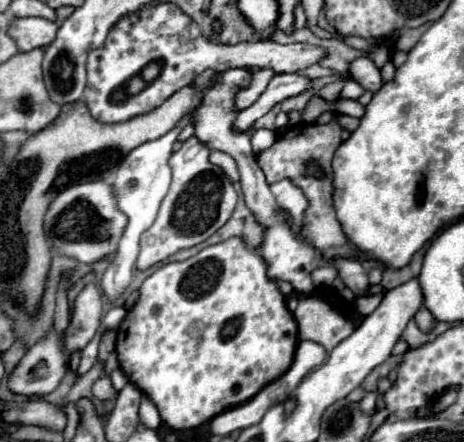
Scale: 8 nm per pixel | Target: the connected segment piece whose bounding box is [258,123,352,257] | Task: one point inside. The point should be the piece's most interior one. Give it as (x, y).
(303, 154)

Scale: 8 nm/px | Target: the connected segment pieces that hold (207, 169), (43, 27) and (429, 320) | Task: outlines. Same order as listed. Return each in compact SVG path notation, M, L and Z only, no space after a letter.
M190 137L182 143L182 147L172 153L170 169L172 183L166 197L160 203L158 217L154 225L142 233L140 239L140 255L136 261L138 269L148 269L180 249L194 247L214 235L232 215L238 195L232 187L232 181L208 161L210 149L200 143L196 137Z
M42 17L12 19L8 35L16 41L20 51L30 51L34 47L46 47L54 41L58 25Z
M422 307L422 309L414 315L414 319L416 319L416 323L418 323L418 327L420 327L422 331L432 329L432 325L434 325L434 317L430 315L430 311L428 311L426 307Z

